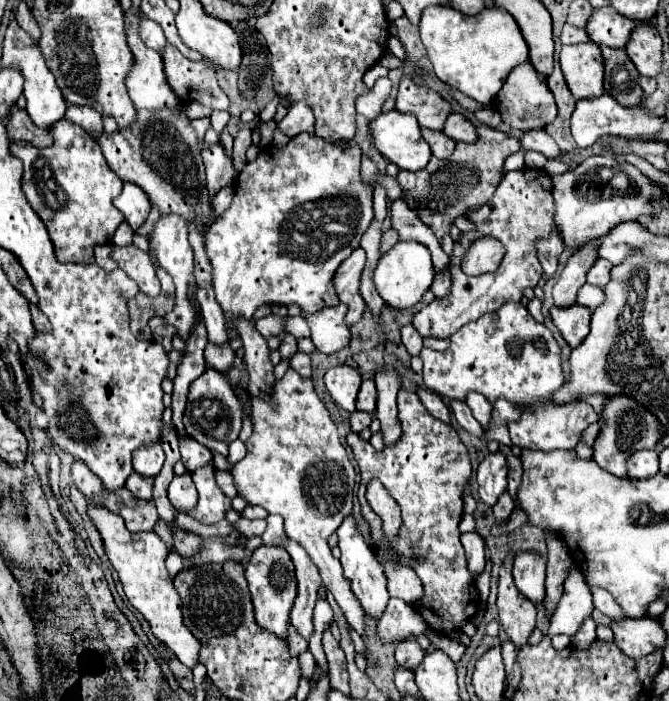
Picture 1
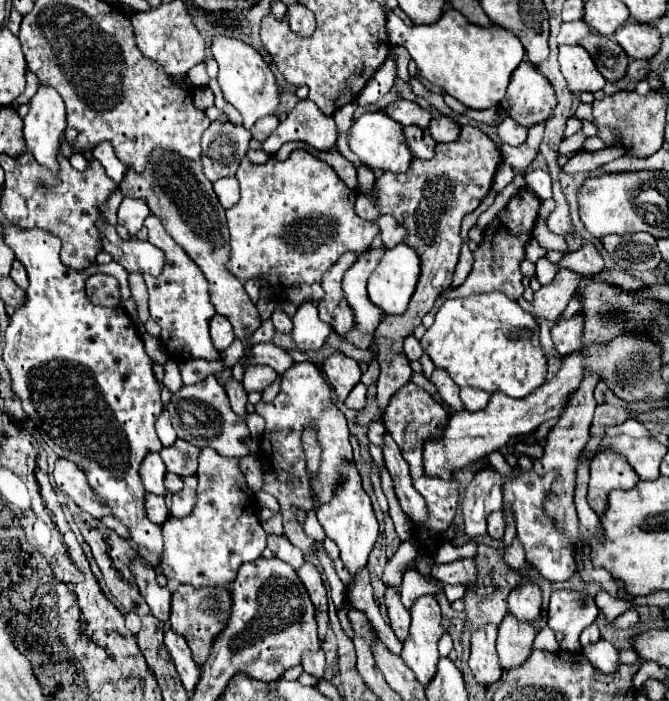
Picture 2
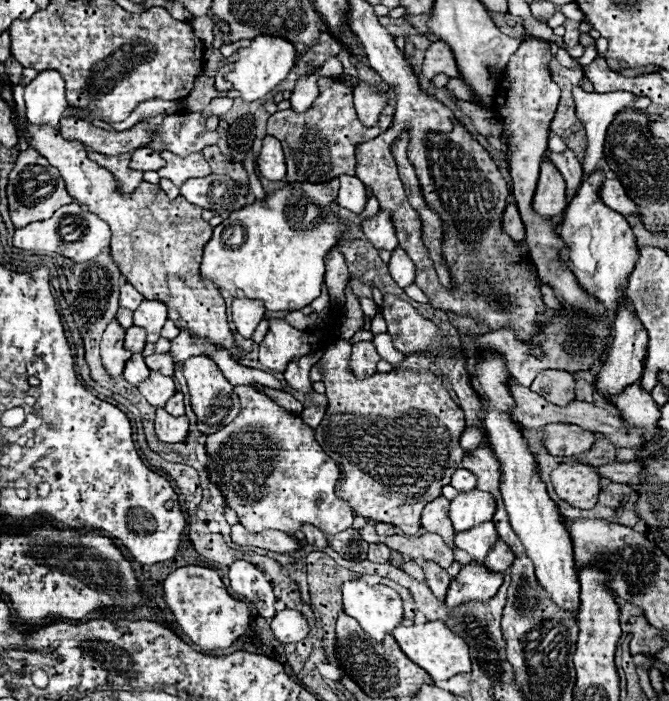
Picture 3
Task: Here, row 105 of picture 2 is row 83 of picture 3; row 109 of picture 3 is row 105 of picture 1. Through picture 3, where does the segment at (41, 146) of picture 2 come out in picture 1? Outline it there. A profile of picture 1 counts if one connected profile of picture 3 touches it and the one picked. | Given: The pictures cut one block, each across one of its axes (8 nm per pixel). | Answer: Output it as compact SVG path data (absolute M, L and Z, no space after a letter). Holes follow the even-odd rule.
M12 20L8 30L6 30L6 40L4 40L4 52L2 52L2 64L4 66L16 66L22 70L24 76L24 96L26 96L26 112L32 118L32 122L38 128L50 128L54 122L62 120L66 114L66 100L62 98L60 88L56 86L54 74L48 70L40 48L32 46L30 36Z

